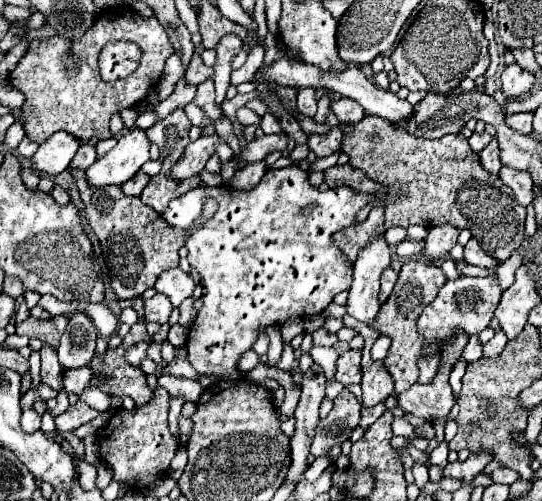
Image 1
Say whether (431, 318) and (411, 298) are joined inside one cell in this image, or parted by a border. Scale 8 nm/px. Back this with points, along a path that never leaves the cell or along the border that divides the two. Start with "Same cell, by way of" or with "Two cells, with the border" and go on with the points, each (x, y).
Two cells, with the border (420, 372), (418, 363), (420, 362), (420, 357), (423, 356), (424, 338), (423, 335), (418, 333), (418, 317), (437, 297), (439, 290), (448, 280)

